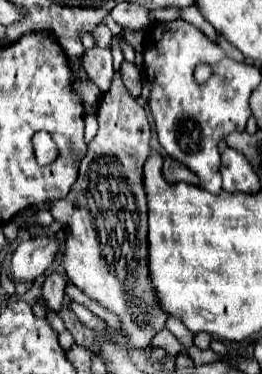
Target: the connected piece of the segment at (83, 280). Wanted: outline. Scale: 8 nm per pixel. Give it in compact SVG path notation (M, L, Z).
M120 73L114 75L110 89L102 95L96 117L100 129L88 145L88 153L80 165L80 175L64 199L50 203L50 213L64 225L66 249L62 253L62 263L66 277L74 281L74 285L78 285L88 297L114 311L122 319L128 343L142 349L160 329L164 329L166 323L166 313L158 309L158 301L154 301L154 291L150 289L150 279L146 277L146 193L142 185L142 165L152 151L152 129L144 107L130 97L122 85Z

